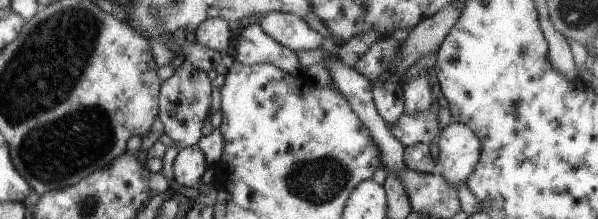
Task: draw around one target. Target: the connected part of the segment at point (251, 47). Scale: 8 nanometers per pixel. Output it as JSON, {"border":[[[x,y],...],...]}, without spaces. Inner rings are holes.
{"border":[[[256,20],[244,23],[235,48],[235,61],[241,64],[269,63],[293,76],[303,76],[307,72],[299,63],[296,52],[273,40]]]}

